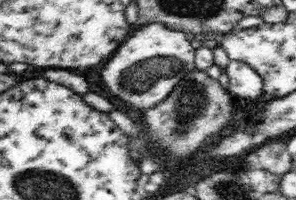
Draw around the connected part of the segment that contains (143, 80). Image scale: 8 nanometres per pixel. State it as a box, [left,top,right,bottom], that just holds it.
[101,23,195,109]

